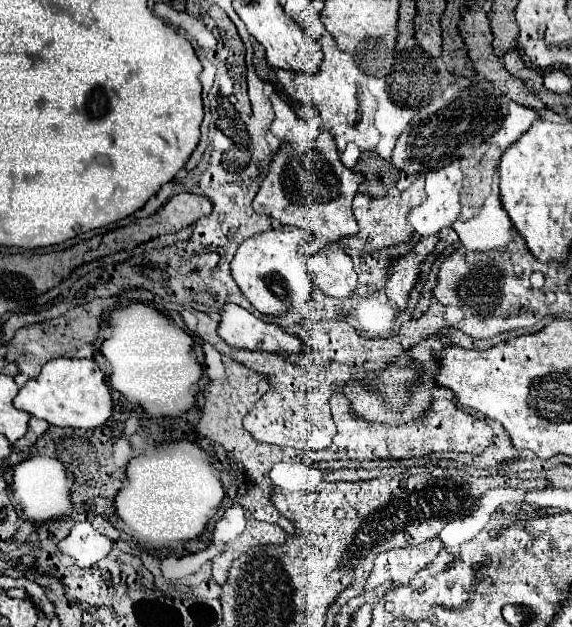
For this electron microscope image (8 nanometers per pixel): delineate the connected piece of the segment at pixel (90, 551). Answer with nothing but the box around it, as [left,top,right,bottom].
[58,522,112,568]

